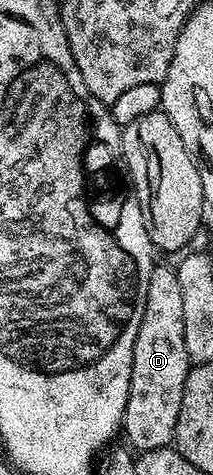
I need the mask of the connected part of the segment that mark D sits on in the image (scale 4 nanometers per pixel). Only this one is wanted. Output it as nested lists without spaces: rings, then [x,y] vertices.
[[[157,262],[150,273],[150,285],[146,285],[146,309],[142,313],[142,325],[138,325],[138,337],[134,341],[130,397],[126,401],[122,428],[123,438],[128,438],[127,446],[136,453],[173,446],[176,437],[178,413],[182,413],[182,393],[190,370],[184,336],[183,304],[177,268]]]

